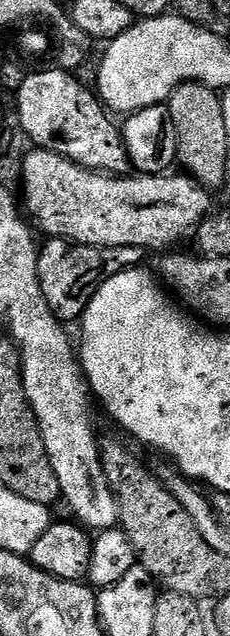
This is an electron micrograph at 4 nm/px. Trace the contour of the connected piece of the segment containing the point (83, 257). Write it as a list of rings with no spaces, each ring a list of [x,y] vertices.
[[[68,238],[48,239],[49,243],[40,247],[41,259],[39,272],[41,273],[41,287],[45,299],[53,307],[58,319],[80,319],[86,308],[91,304],[95,292],[111,276],[140,267],[147,250],[144,246],[127,246],[121,248],[107,248],[106,246],[84,246],[81,242],[70,242]]]

